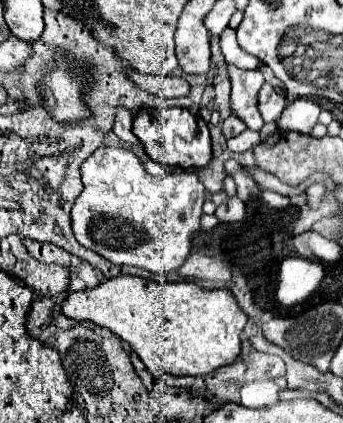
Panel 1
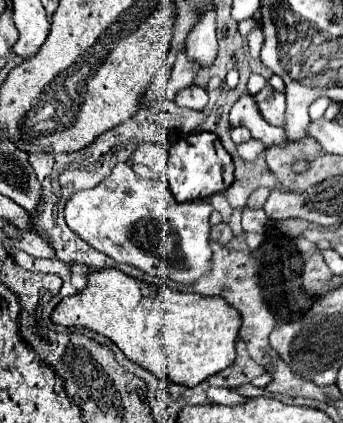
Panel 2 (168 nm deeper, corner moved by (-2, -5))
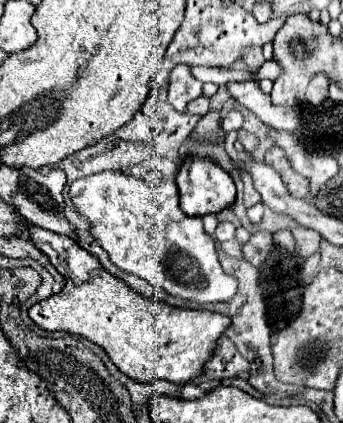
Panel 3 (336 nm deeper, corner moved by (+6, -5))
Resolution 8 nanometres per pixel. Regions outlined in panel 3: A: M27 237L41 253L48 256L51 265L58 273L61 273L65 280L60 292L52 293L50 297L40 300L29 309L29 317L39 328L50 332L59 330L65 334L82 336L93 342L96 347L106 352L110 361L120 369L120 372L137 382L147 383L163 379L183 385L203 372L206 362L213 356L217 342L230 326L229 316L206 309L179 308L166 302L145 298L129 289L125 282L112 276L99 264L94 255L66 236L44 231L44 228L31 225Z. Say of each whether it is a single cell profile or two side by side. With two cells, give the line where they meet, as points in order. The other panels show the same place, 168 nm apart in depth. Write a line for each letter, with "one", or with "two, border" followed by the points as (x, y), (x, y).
A: one

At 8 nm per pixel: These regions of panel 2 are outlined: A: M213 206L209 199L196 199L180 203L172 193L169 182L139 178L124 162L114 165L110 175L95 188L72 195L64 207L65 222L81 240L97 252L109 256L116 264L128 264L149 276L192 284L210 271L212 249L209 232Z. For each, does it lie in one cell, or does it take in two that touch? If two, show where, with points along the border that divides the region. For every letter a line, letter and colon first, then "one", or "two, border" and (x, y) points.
A: one

